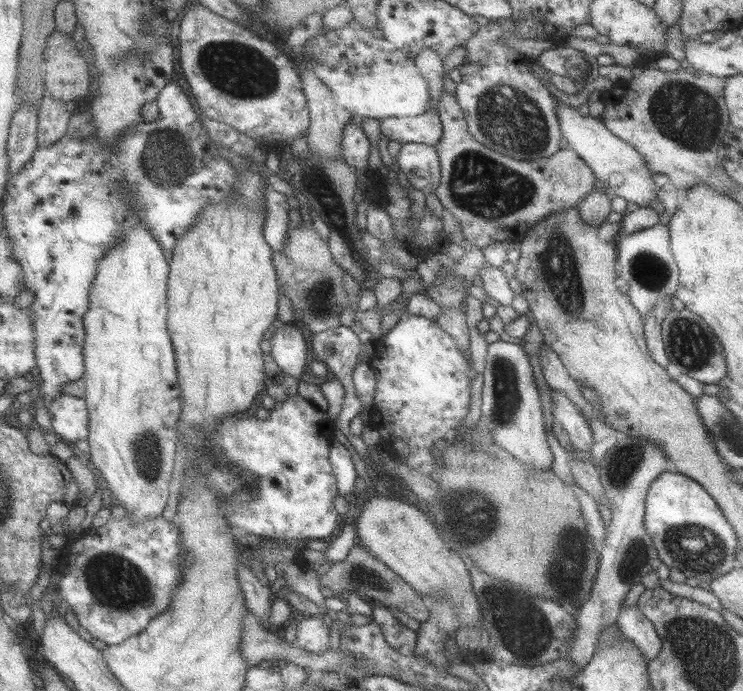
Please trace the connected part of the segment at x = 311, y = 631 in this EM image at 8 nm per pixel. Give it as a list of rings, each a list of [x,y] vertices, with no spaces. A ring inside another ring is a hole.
[[[300,617],[295,644],[302,649],[323,654],[331,648],[329,619],[325,617]]]

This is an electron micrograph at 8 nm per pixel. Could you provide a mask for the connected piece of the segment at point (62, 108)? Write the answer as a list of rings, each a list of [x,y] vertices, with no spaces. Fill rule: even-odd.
[[[45,93],[40,104],[40,125],[38,140],[41,147],[50,147],[55,141],[61,140],[67,134],[67,126],[71,120],[72,111],[69,111],[65,101],[54,98]]]

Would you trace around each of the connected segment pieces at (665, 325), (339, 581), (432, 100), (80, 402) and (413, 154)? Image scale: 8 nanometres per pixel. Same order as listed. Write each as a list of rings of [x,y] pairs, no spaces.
[[[671,308],[661,321],[660,333],[666,349],[666,357],[669,362],[677,364],[683,374],[703,384],[717,384],[725,376],[724,348],[708,324],[698,314],[685,308],[681,310]]]
[[[355,545],[348,555],[343,562],[331,564],[329,571],[320,576],[322,586],[329,588],[333,596],[346,599],[349,598],[351,592],[354,592],[363,599],[375,599],[384,606],[396,607],[419,623],[427,620],[429,611],[423,602],[423,596],[415,590],[414,586],[403,580],[395,570],[391,570],[365,546]]]
[[[426,48],[414,58],[422,78],[429,90],[429,104],[427,110],[437,112],[437,101],[441,97],[443,85],[443,61],[438,54]]]
[[[61,395],[50,406],[53,432],[59,439],[75,443],[89,440],[90,410],[85,398]]]
[[[402,143],[395,167],[402,170],[410,184],[425,196],[433,194],[439,186],[441,165],[433,145]]]

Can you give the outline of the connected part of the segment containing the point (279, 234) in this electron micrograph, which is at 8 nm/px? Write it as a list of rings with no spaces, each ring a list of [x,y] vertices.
[[[271,184],[264,186],[266,197],[268,198],[267,210],[269,214],[265,216],[265,226],[263,226],[263,236],[271,245],[271,249],[282,251],[286,247],[291,230],[291,216],[289,216],[289,204],[287,196],[273,190]]]

